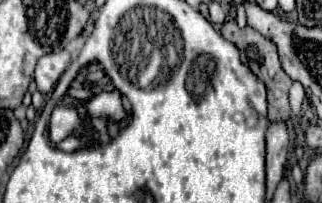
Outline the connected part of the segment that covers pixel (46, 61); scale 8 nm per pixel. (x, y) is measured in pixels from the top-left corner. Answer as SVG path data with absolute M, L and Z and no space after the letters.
M65 50L39 58L35 68L35 84L43 96L47 96L55 88L59 76L67 68L67 62L69 62L69 54Z

